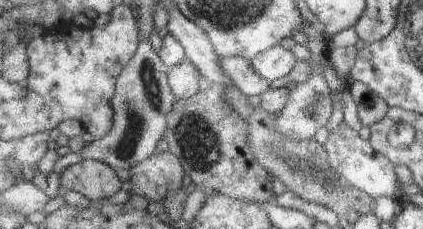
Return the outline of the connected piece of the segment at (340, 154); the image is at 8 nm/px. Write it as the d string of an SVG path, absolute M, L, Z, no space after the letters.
M343 121L336 129L329 132L324 147L328 150L329 162L338 175L354 187L368 192L373 198L383 195L400 198L405 192L405 188L396 176L397 165L386 154L379 152L370 139L364 139L360 135L360 130L353 129L346 122Z

